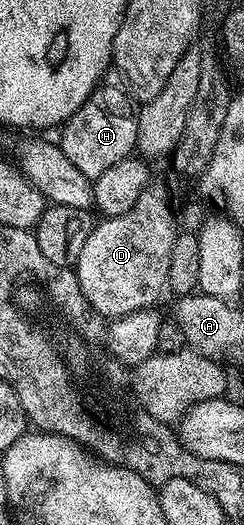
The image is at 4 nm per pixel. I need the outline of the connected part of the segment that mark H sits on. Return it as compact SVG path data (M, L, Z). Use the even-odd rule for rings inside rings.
M98 85L88 100L60 127L59 145L63 156L89 179L103 176L107 168L119 164L137 149L137 119L130 95L117 86Z

